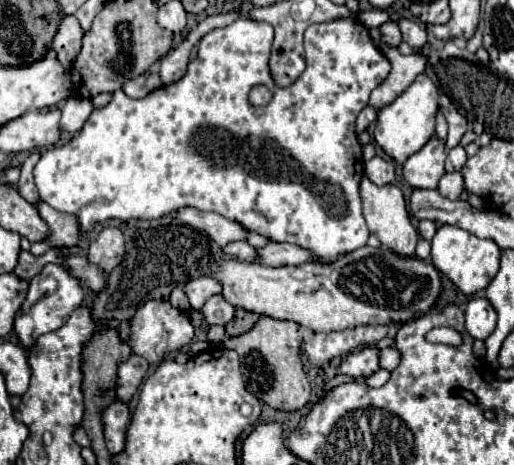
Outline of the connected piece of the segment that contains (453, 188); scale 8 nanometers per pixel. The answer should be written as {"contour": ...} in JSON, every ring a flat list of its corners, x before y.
{"contour":[[460,171,446,173,446,175,440,179,440,183,438,183,440,195,444,195,444,197,450,199,450,201,456,201,456,199,460,197,462,189,464,189,464,177,462,177]]}

